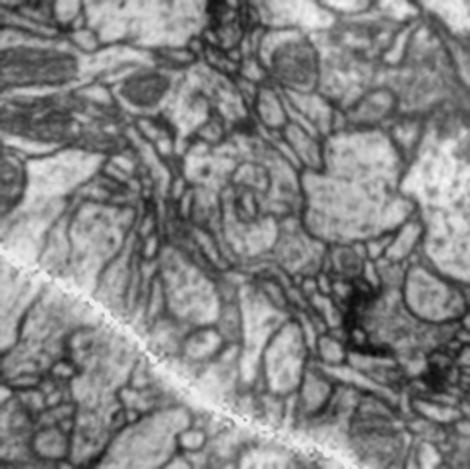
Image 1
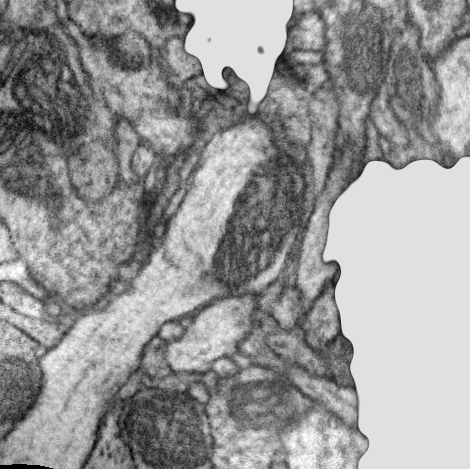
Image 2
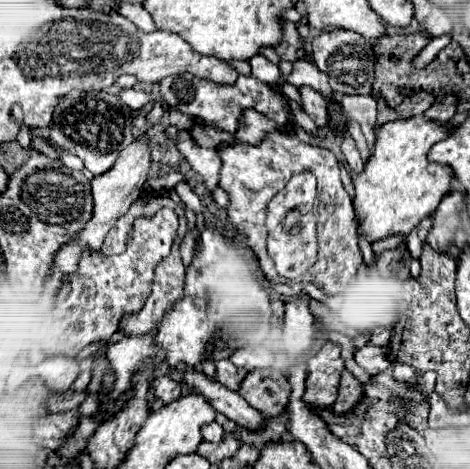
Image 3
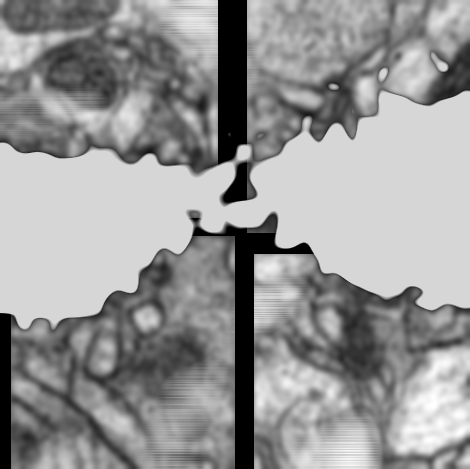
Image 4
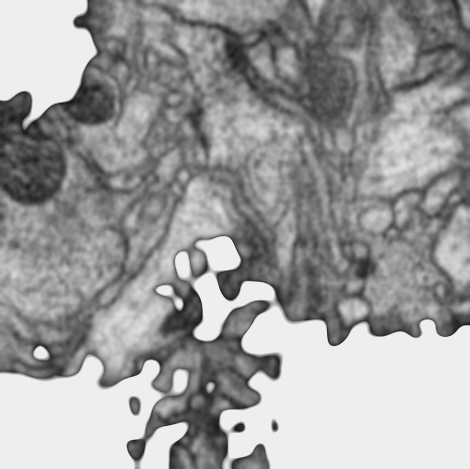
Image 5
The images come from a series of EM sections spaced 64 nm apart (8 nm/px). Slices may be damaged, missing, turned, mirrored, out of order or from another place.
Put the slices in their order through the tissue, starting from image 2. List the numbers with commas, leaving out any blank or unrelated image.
2, 5, 4, 3, 1

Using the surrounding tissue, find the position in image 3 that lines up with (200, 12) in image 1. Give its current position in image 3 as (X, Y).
(247, 21)

